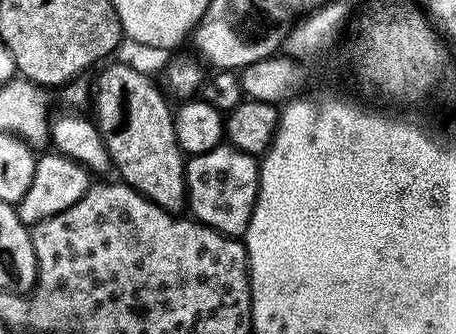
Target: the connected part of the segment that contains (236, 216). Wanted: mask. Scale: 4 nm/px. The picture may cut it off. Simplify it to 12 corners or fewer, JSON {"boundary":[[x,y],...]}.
{"boundary":[[222,142],[189,156],[192,219],[244,237],[258,157]]}

